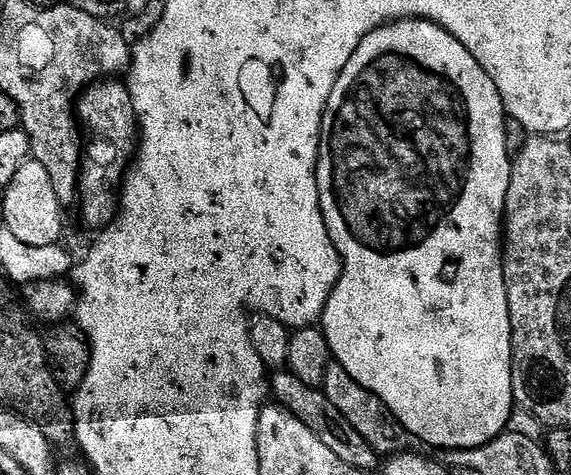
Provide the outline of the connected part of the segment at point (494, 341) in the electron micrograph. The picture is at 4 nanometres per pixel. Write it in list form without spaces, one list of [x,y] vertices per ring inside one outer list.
[[[397,20],[395,24],[385,24],[383,28],[371,32],[358,46],[358,50],[354,50],[350,62],[346,62],[338,82],[334,82],[334,90],[330,94],[328,105],[324,107],[324,117],[320,127],[320,157],[316,160],[316,181],[320,191],[322,218],[326,224],[328,237],[332,239],[332,245],[336,247],[342,265],[340,281],[336,283],[335,290],[330,294],[322,317],[322,331],[328,344],[328,351],[331,359],[344,367],[344,372],[349,375],[350,380],[360,384],[366,391],[371,392],[383,402],[384,407],[392,413],[396,423],[403,426],[409,437],[416,439],[417,436],[422,443],[429,444],[432,448],[444,448],[443,450],[481,448],[483,444],[489,444],[497,436],[505,435],[507,428],[504,427],[507,426],[508,419],[512,416],[512,408],[514,409],[512,399],[512,323],[508,309],[508,295],[504,281],[504,257],[502,255],[502,213],[512,173],[512,160],[504,152],[471,152],[468,149],[468,136],[470,139],[476,140],[479,136],[486,135],[487,132],[496,132],[503,120],[506,120],[504,104],[500,101],[500,95],[492,79],[481,70],[480,63],[449,32],[442,30],[437,24],[429,23],[428,20]]]

